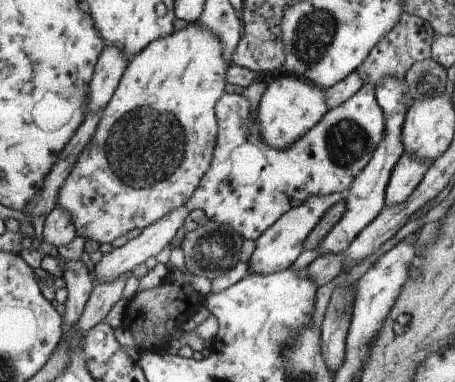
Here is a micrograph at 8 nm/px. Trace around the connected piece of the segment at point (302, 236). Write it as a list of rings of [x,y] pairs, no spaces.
[[[343,191],[325,196],[312,196],[303,204],[293,207],[288,213],[285,213],[283,217],[256,240],[256,249],[253,256],[246,260],[249,263],[251,274],[270,275],[291,268],[297,262],[297,258],[303,254],[305,240],[309,238],[311,230],[316,228],[319,221],[324,217],[324,214],[332,206],[335,206],[338,202],[347,200],[348,194],[349,191]]]

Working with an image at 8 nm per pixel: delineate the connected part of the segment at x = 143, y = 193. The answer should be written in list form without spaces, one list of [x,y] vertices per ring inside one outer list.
[[[198,22],[158,38],[132,58],[113,98],[104,108],[95,136],[62,186],[59,205],[72,214],[78,234],[85,239],[110,243],[185,207],[212,165],[219,133],[216,104],[225,94],[231,64],[225,58],[219,35]]]

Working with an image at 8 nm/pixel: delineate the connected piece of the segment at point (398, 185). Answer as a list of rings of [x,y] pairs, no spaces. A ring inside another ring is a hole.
[[[403,153],[388,178],[384,206],[392,207],[407,200],[424,178],[424,174],[428,172],[430,164],[427,159],[420,159],[413,153]]]

